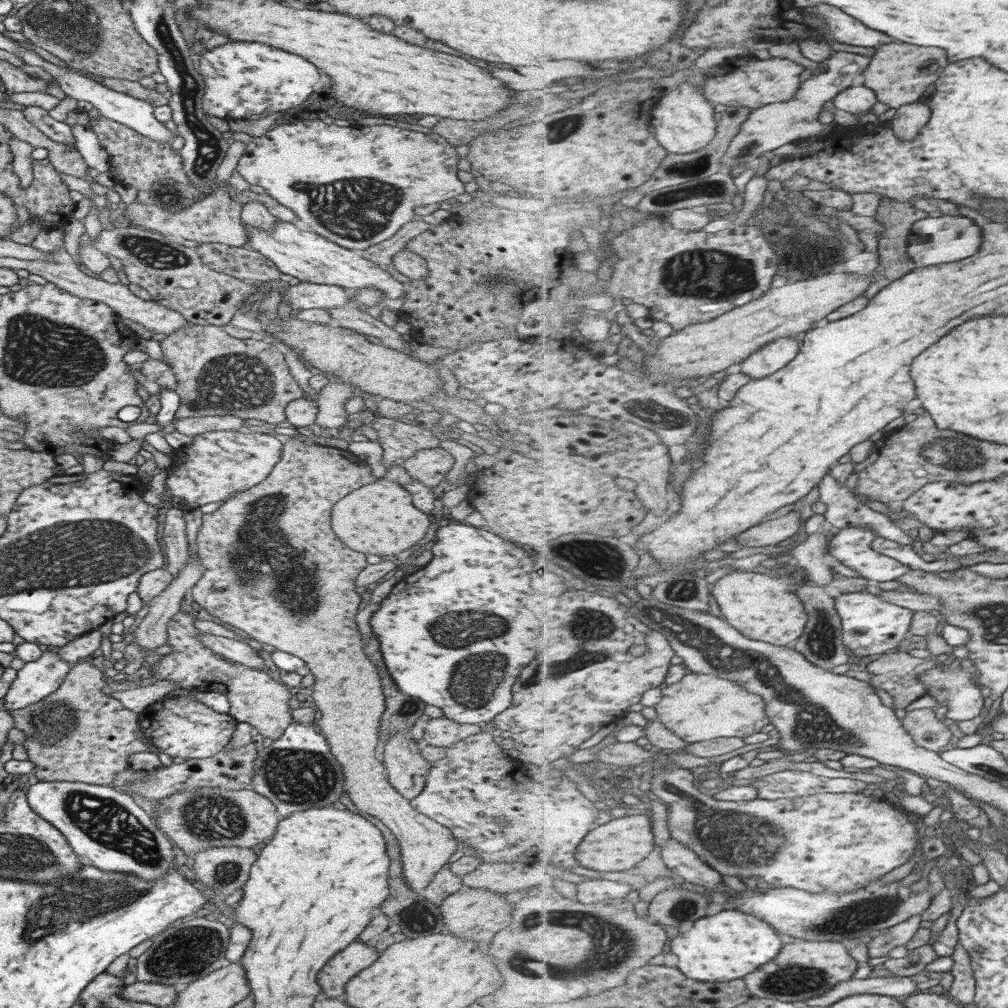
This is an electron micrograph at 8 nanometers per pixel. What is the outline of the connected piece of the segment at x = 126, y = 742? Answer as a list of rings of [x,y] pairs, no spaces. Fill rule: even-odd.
[[[77,662],[67,671],[57,690],[44,696],[36,705],[30,704],[8,712],[13,721],[13,728],[23,731],[27,737],[22,747],[26,750],[28,760],[34,763],[31,780],[84,782],[109,786],[114,774],[126,768],[127,757],[130,754],[148,751],[133,735],[133,730],[139,729],[136,713],[121,706],[112,696],[101,693],[100,688],[105,685],[101,679],[102,673],[103,669],[98,662]]]

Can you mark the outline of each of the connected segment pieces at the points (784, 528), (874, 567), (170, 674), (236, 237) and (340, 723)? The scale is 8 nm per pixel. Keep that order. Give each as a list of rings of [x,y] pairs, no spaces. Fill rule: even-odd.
[[[790,511],[782,517],[759,523],[739,533],[733,540],[744,547],[780,546],[783,540],[795,536],[799,530],[802,530],[801,514],[798,511]]]
[[[872,528],[840,529],[830,541],[828,558],[834,557],[871,582],[889,582],[903,576],[909,567],[871,548],[880,534]]]
[[[177,612],[167,622],[166,644],[171,646],[171,653],[151,658],[143,666],[145,679],[149,681],[172,680],[178,688],[195,689],[201,692],[215,691],[224,694],[229,703],[228,713],[237,723],[247,723],[258,730],[264,738],[277,740],[291,724],[291,709],[287,705],[291,700],[292,690],[271,679],[259,669],[249,669],[243,665],[231,665],[225,658],[211,652],[198,639],[202,633],[193,627],[197,619],[192,619],[183,612]]]
[[[219,188],[201,200],[197,200],[190,207],[178,211],[168,211],[151,202],[140,203],[137,199],[133,199],[122,208],[122,216],[132,226],[139,226],[178,240],[223,243],[232,247],[240,247],[248,244],[245,225],[240,219],[240,207],[237,201],[230,198],[227,191]]]
[[[289,439],[282,444],[279,460],[265,480],[223,500],[223,504],[211,514],[202,515],[201,528],[195,541],[202,574],[189,591],[192,602],[207,614],[245,632],[259,643],[269,644],[281,652],[300,658],[306,664],[307,672],[313,675],[311,698],[320,713],[316,726],[324,736],[330,753],[343,766],[344,791],[359,811],[374,816],[393,833],[400,850],[403,880],[412,891],[421,893],[435,872],[447,864],[447,859],[459,844],[449,829],[416,812],[411,808],[410,801],[403,798],[386,780],[377,735],[380,716],[384,711],[380,676],[364,653],[361,634],[354,622],[361,600],[355,592],[355,579],[368,564],[362,552],[353,552],[343,546],[343,542],[339,542],[329,526],[331,506],[340,496],[377,479],[371,476],[363,459],[348,451],[343,451],[343,460],[353,462],[353,466],[345,464],[343,476],[333,476],[335,462],[331,462],[331,452],[337,449],[324,442],[306,445]],[[295,552],[311,558],[293,558],[297,556]]]

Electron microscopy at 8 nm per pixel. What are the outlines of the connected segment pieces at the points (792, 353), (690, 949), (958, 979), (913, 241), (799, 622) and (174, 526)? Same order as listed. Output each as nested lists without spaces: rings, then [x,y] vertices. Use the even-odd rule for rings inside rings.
[[[794,336],[777,338],[741,362],[740,373],[749,375],[753,380],[771,376],[788,366],[799,354],[801,346],[802,343],[797,342]]]
[[[723,909],[698,920],[691,930],[680,932],[679,938],[670,942],[670,950],[677,956],[677,968],[687,977],[703,982],[729,982],[735,978],[743,979],[759,966],[777,958],[786,943],[781,942],[777,932],[755,915]]]
[[[960,943],[955,946],[951,960],[955,960],[955,970],[950,972],[953,980],[947,992],[961,1006],[970,1004],[975,999],[975,978],[970,956]]]
[[[931,216],[917,221],[909,231],[908,254],[917,266],[933,266],[945,262],[959,262],[979,252],[983,242],[983,232],[971,218],[957,218],[957,216]]]
[[[771,565],[770,573],[745,571],[719,578],[711,593],[724,618],[738,628],[739,632],[743,632],[744,636],[787,647],[795,644],[806,633],[809,615],[793,591],[793,586],[803,580],[803,577],[793,571]],[[776,572],[779,575],[775,575]],[[791,580],[795,580],[795,584]]]
[[[175,507],[165,510],[161,540],[165,544],[166,570],[176,577],[188,558],[183,511]]]

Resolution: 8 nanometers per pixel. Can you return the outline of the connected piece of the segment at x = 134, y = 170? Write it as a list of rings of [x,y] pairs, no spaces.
[[[102,116],[99,119],[92,119],[91,117],[88,119],[87,130],[91,130],[95,134],[99,146],[108,154],[110,164],[115,165],[116,172],[112,172],[110,168],[109,171],[119,184],[134,186],[137,190],[146,190],[148,192],[151,185],[164,180],[174,180],[178,183],[190,185],[183,172],[182,160],[178,155],[178,151],[172,151],[170,148],[171,142],[157,144],[155,141],[139,135],[137,132],[131,130],[131,128],[127,128],[123,124],[119,124],[109,118],[103,118]]]

